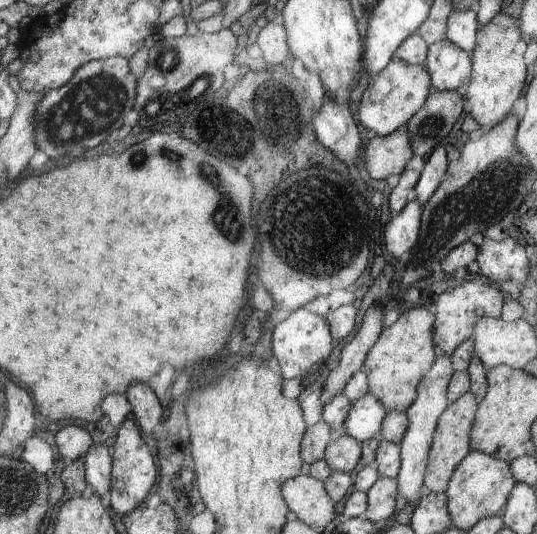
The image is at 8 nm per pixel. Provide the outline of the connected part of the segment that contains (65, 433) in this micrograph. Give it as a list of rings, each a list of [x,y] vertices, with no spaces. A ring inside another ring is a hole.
[[[66,426],[66,428],[62,428],[56,434],[54,440],[56,440],[60,456],[66,462],[76,462],[76,460],[84,458],[90,452],[90,448],[94,446],[92,436],[88,434],[88,430],[80,428],[80,426]]]

